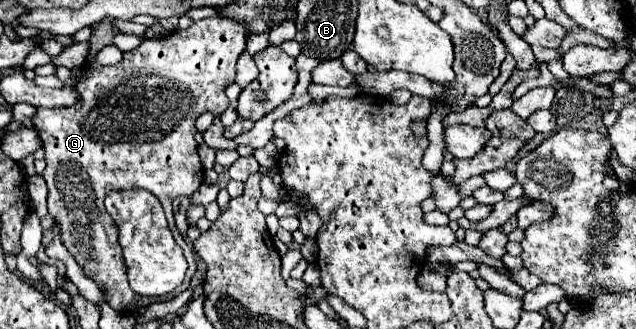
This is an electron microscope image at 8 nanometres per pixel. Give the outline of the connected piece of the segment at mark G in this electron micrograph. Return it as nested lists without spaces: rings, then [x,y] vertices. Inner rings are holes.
[[[223,17],[201,19],[195,21],[191,27],[177,29],[165,37],[145,39],[137,49],[127,51],[121,63],[103,67],[93,63],[91,55],[95,55],[101,47],[111,43],[111,19],[103,19],[93,27],[95,33],[89,39],[91,43],[89,61],[83,65],[83,71],[87,75],[85,81],[77,85],[81,101],[73,107],[37,109],[37,115],[33,117],[33,125],[39,129],[45,149],[45,161],[47,161],[47,167],[43,171],[43,179],[47,181],[49,187],[47,209],[53,221],[61,229],[61,241],[71,253],[71,257],[79,263],[85,277],[103,285],[103,299],[111,305],[111,309],[123,313],[129,309],[143,309],[155,301],[173,299],[177,293],[185,291],[191,283],[191,277],[197,267],[195,253],[193,247],[185,243],[185,239],[175,227],[173,199],[181,195],[187,197],[193,195],[193,191],[197,191],[199,185],[203,183],[203,165],[199,163],[197,143],[195,143],[195,133],[197,133],[195,121],[199,115],[207,111],[219,117],[229,107],[225,89],[235,83],[235,73],[237,73],[235,63],[237,57],[245,51],[247,33],[241,25],[237,25],[237,21],[231,19],[223,19]],[[121,189],[147,189],[149,193],[153,193],[161,201],[173,237],[185,253],[185,259],[189,263],[185,283],[179,289],[175,289],[169,297],[143,297],[129,287],[123,251],[117,239],[117,225],[115,221],[111,221],[111,215],[105,211],[103,205],[107,193]]]

